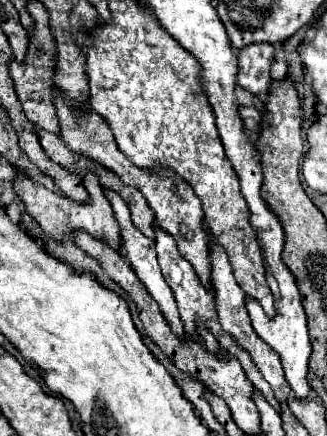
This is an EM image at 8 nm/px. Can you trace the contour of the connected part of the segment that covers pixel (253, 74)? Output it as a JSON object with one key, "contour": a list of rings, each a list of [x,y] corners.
{"contour":[[[248,44],[238,50],[238,84],[258,98],[270,90],[270,66],[274,62],[272,44]]]}

